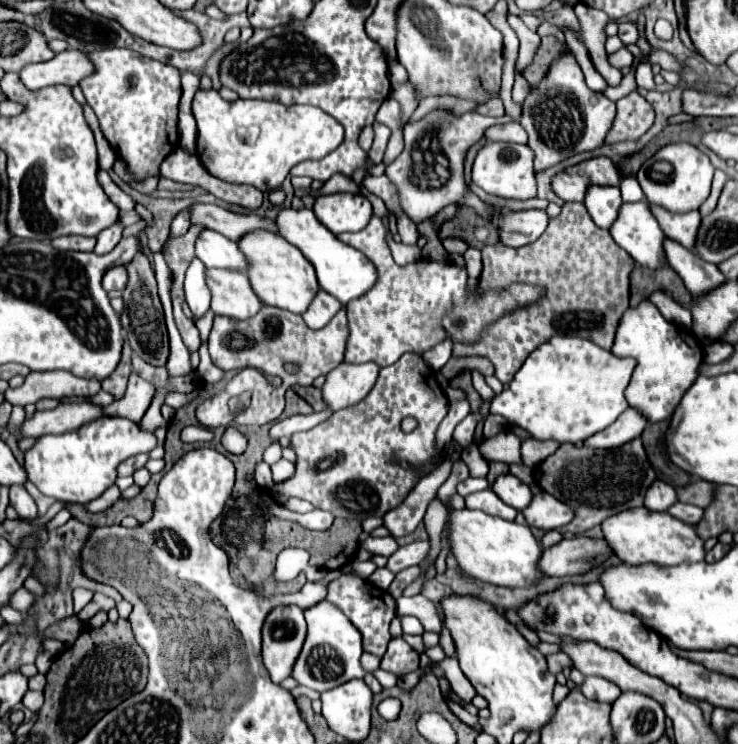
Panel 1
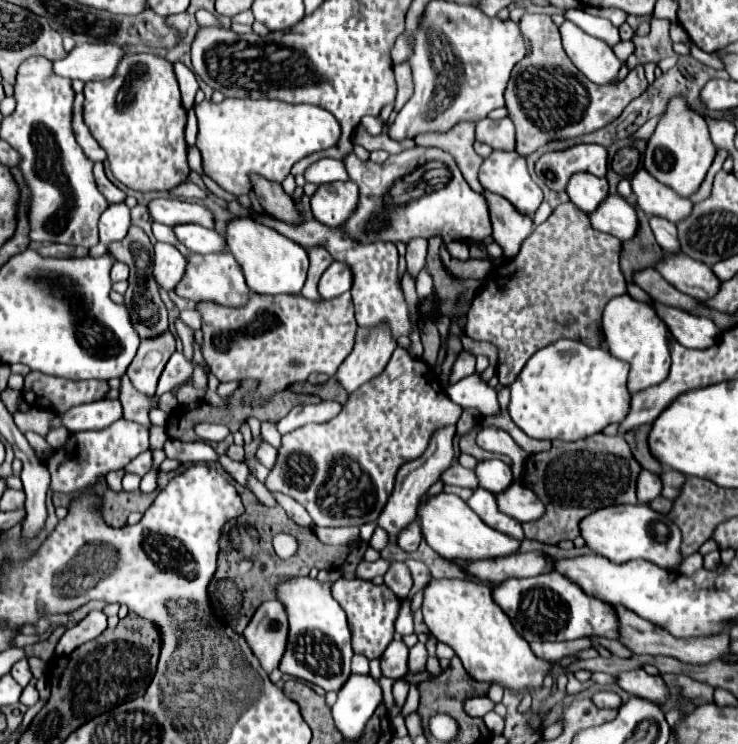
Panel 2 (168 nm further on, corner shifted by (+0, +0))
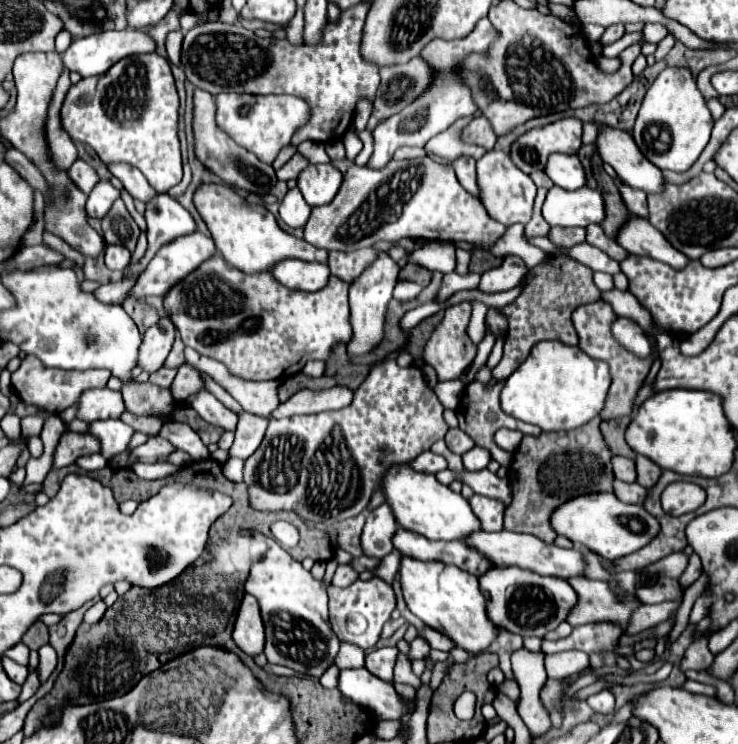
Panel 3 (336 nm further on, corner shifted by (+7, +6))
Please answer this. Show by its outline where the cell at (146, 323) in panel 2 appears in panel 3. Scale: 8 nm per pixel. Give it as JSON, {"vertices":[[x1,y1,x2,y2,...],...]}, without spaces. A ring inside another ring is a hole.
{"vertices":[[120,198,110,208,110,214,106,214,106,218,102,218,102,234,104,234,106,242,124,244,130,250,136,248,140,228,132,220,132,216,128,214,128,210]]}

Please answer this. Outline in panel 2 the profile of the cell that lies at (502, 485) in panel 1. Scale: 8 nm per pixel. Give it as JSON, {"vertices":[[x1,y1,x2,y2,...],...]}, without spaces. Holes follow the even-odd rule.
{"vertices":[[483,460,477,464,475,474,479,478,479,486,493,494,505,492,509,484,513,484,513,472,511,468,501,460]]}

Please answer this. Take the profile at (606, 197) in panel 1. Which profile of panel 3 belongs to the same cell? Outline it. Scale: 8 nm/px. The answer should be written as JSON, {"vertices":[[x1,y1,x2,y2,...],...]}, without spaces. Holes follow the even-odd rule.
{"vertices":[[550,154,544,172,554,184,566,190,576,190,586,184,584,170,576,154]]}

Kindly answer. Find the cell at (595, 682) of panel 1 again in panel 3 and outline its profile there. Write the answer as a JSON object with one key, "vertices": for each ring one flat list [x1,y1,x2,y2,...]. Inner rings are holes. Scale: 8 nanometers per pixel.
{"vertices":[[602,690,588,698,588,704,594,712,600,714,614,714,614,694,610,690]]}

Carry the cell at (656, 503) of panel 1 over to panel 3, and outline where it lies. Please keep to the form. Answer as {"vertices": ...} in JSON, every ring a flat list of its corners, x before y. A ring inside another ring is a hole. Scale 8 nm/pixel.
{"vertices":[[614,456,612,458,612,466,614,466,614,476,618,480,624,480,624,482,634,482,636,480,634,460,624,458,624,456]]}

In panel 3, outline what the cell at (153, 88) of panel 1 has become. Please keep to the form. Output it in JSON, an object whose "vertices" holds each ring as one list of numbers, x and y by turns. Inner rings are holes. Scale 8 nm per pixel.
{"vertices":[[136,54,118,60,106,74,82,78,74,84,62,104,60,122,72,140,80,140,96,150,104,164,126,162,136,166,156,192,168,192,182,180,182,160,178,142,178,92,170,64,160,54]]}

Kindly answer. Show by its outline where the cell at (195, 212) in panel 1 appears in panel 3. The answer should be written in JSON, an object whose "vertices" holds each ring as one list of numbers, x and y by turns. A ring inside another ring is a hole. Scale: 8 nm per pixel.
{"vertices":[[114,162,114,166,106,166,106,168,110,170,112,176,116,176,116,178,122,182,122,186,124,186,134,198,138,198,138,200,142,200,142,202,148,202,148,200,152,200,152,198,156,196,156,190,152,190,152,186,146,182,144,174,138,172,138,170,134,170,132,166,116,164,116,162]]}

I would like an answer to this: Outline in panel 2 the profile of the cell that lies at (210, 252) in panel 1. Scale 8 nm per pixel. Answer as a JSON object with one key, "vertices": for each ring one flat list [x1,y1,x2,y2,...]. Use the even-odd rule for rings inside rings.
{"vertices":[[181,224,173,228,177,238,195,254,217,254,227,250,227,242,215,230,197,226,197,224]]}

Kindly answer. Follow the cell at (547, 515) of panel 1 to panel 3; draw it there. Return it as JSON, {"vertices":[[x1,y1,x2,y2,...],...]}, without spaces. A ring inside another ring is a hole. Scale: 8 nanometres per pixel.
{"vertices":[[446,468,446,470,438,472,436,478,438,478,438,482,442,482,446,486,452,484,452,482,468,484,476,494,482,494,482,496,488,496,488,498,498,498,504,504,510,504,510,500,512,500,512,490,510,490,508,482,500,480,490,470,478,470,478,472,462,470,462,472,454,472,454,470]]}

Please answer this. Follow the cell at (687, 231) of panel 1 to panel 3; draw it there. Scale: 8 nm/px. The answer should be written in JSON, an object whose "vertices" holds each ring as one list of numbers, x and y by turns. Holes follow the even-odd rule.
{"vertices":[[602,124,596,126,598,126,598,138,594,142,596,150,602,156,602,160,616,170,618,178,624,184,640,188,648,194,662,192,666,184,662,172,650,160,644,158,632,134,612,126,602,126]]}

